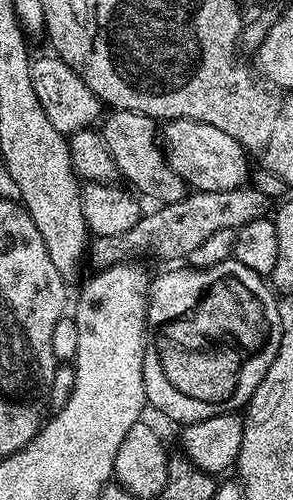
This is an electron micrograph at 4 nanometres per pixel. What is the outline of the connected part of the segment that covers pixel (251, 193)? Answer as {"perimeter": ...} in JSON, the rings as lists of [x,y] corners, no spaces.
{"perimeter":[[[250,184],[228,192],[199,190],[187,193],[186,197],[181,198],[179,202],[173,202],[167,206],[159,205],[155,209],[158,210],[155,214],[143,213],[138,222],[132,224],[132,228],[128,228],[128,232],[120,232],[120,236],[116,236],[118,246],[112,258],[112,266],[117,262],[141,259],[143,257],[141,254],[151,254],[154,258],[163,258],[164,261],[170,262],[166,264],[177,263],[174,262],[177,258],[189,259],[190,253],[207,236],[212,236],[212,232],[225,230],[237,232],[244,224],[263,217],[271,206],[271,199],[266,198],[264,192],[260,192]]]}

